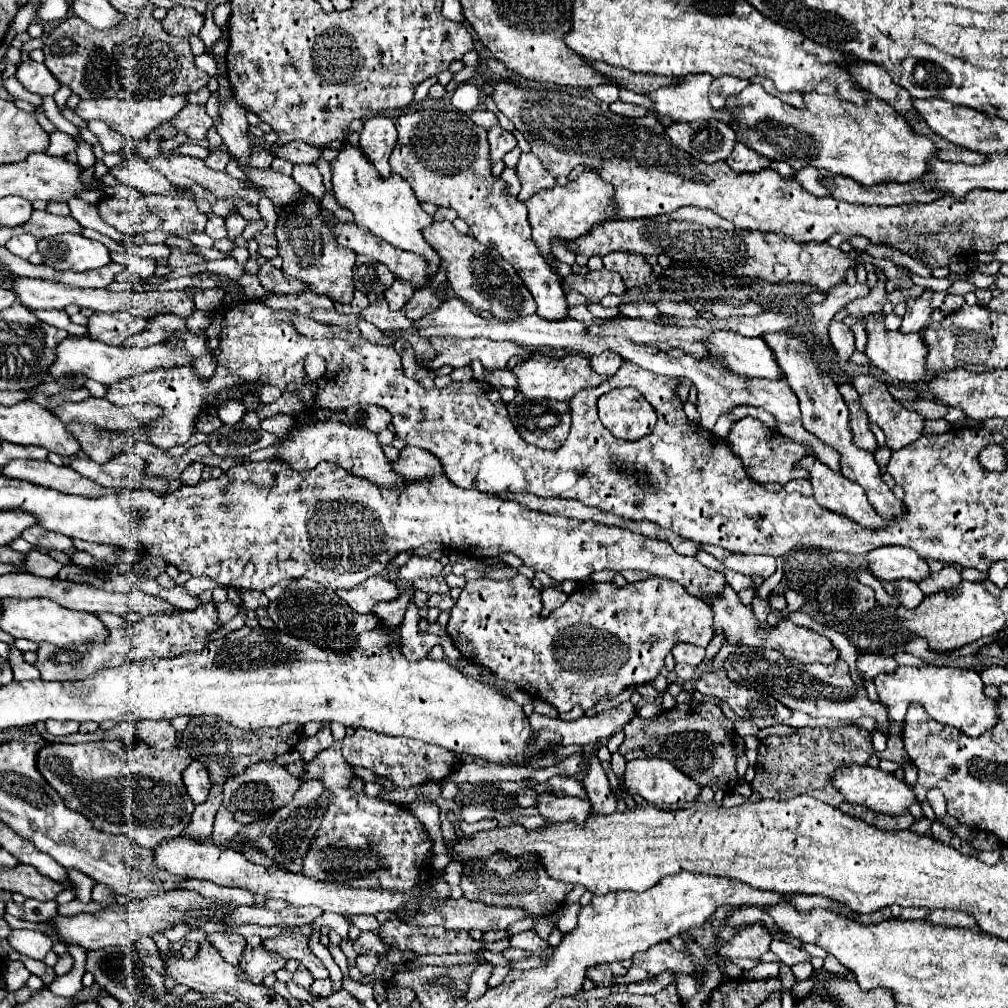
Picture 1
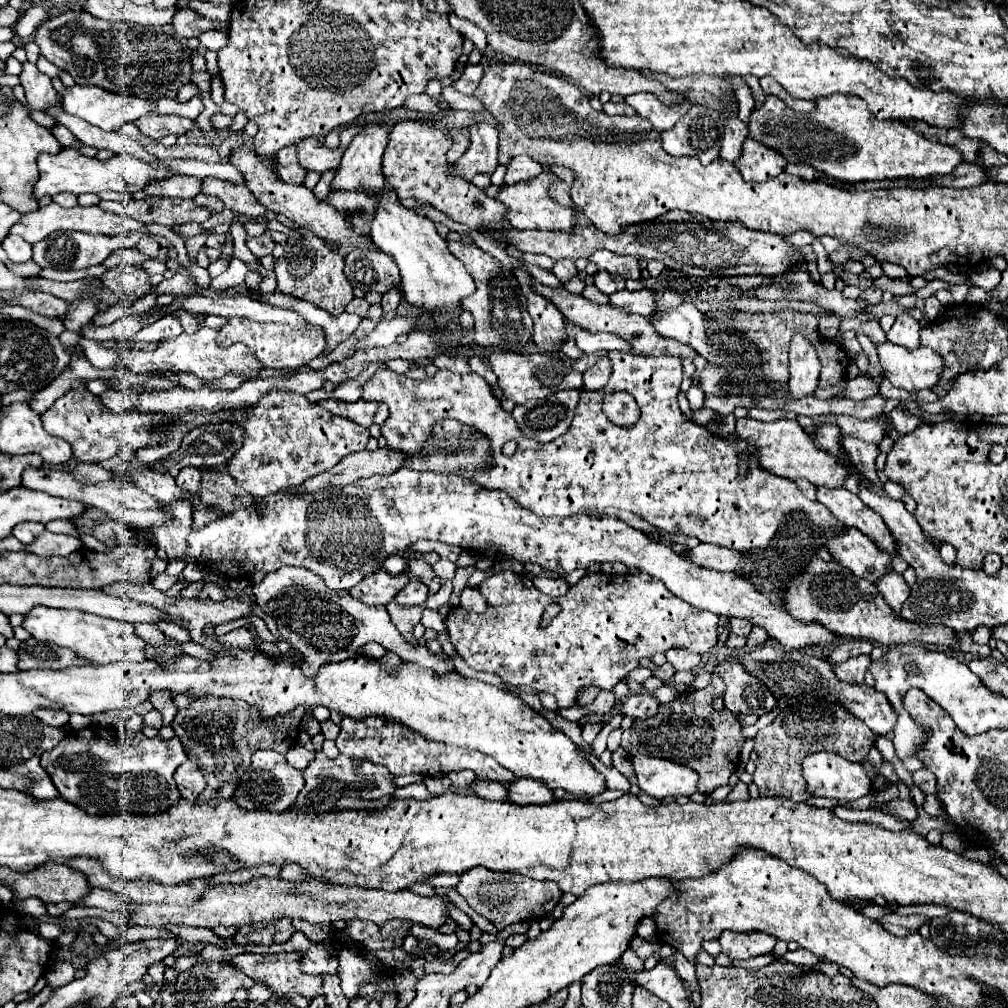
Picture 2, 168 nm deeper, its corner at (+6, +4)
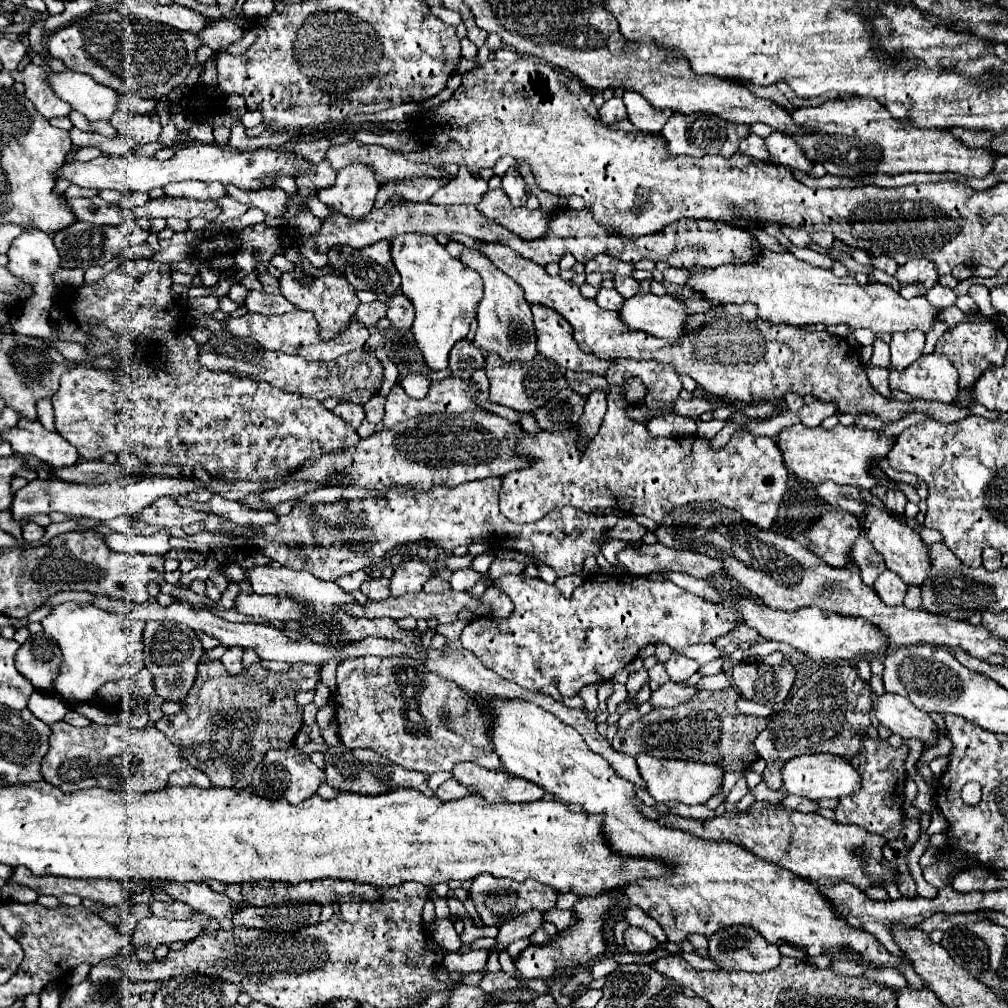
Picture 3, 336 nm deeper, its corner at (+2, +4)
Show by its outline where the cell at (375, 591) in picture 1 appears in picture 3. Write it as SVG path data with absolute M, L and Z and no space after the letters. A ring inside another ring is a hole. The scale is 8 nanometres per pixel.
M405 560L399 564L391 578L391 596L403 596L407 592L421 592L423 584L433 576L433 568L423 560Z

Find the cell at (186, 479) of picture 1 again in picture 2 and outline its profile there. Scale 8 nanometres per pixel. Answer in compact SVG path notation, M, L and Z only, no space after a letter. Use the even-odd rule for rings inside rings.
M183 468L177 474L177 486L181 490L187 490L191 494L199 494L199 482L201 482L201 472L197 468Z

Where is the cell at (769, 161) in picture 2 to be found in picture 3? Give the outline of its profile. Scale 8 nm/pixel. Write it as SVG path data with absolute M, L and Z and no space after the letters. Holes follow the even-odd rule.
M773 132L767 138L767 150L771 152L773 164L783 164L801 172L809 172L813 168L813 162L805 158L805 152L801 152L801 146L791 136L785 136L781 132Z

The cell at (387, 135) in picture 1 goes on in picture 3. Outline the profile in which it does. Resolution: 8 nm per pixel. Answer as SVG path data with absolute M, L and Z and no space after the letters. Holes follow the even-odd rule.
M349 164L339 170L335 184L329 190L319 190L317 198L349 218L367 216L373 208L379 182L365 164Z

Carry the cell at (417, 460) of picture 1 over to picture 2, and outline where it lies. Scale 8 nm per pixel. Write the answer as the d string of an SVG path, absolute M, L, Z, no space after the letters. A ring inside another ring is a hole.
M377 448L375 452L361 450L341 458L339 464L329 472L313 476L305 480L305 484L289 488L287 492L319 492L327 486L345 486L359 478L369 478L375 474L393 474L399 468L407 466L407 462L409 460L401 452L391 448Z

